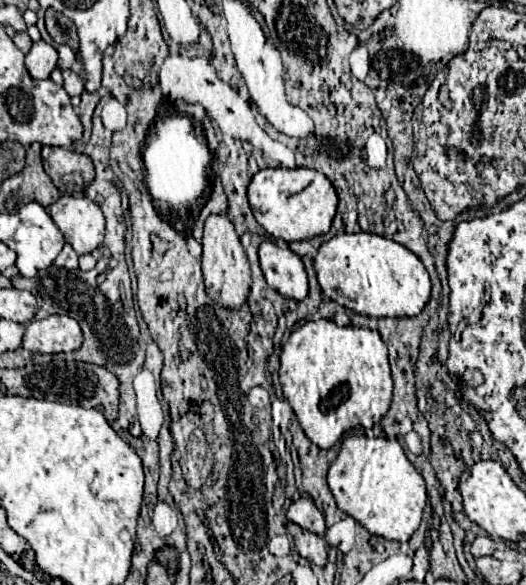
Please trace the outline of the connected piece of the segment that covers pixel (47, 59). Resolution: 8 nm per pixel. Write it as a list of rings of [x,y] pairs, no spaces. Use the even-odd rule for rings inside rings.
[[[39,40],[33,44],[31,52],[25,56],[25,66],[33,78],[45,80],[57,68],[57,58],[59,58],[57,50],[45,40]]]

